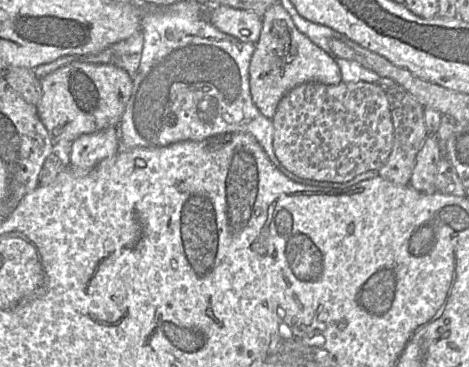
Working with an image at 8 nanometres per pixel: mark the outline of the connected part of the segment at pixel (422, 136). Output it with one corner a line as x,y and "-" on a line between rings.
402,86
387,87
386,93
393,123
393,148
386,163
377,171
377,176
396,185
407,186
415,166
417,153
429,135
424,121
424,107

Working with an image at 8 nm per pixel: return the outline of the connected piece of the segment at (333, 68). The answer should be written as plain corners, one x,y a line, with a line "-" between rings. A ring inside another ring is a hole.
280,2
269,7
262,17
262,30
249,65
252,101
259,111
272,119
280,100
290,90
303,83
337,85
341,71
337,63
295,26

